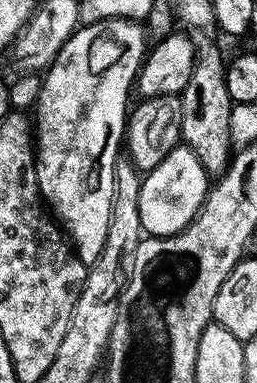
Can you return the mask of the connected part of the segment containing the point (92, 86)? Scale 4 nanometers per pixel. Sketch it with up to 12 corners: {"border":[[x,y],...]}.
{"border":[[81,25],[35,104],[36,188],[97,261],[146,30]]}

